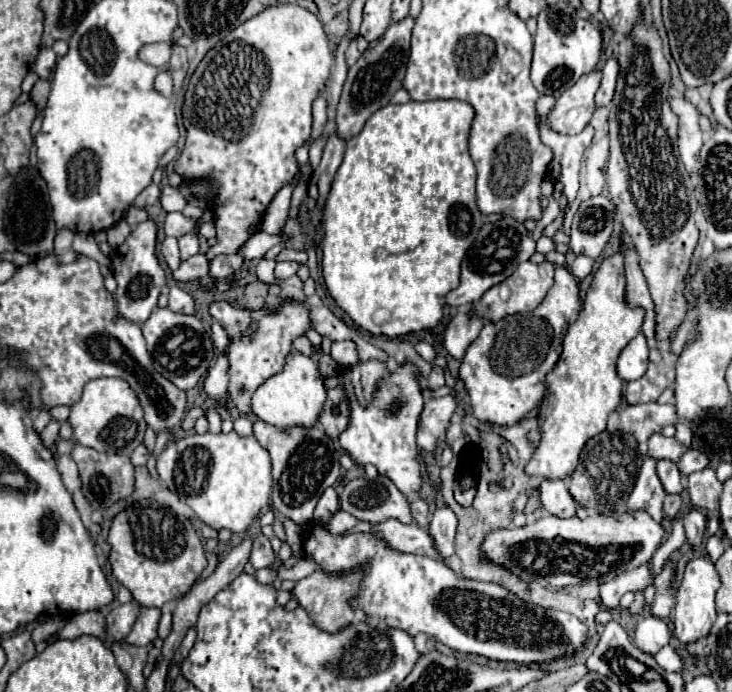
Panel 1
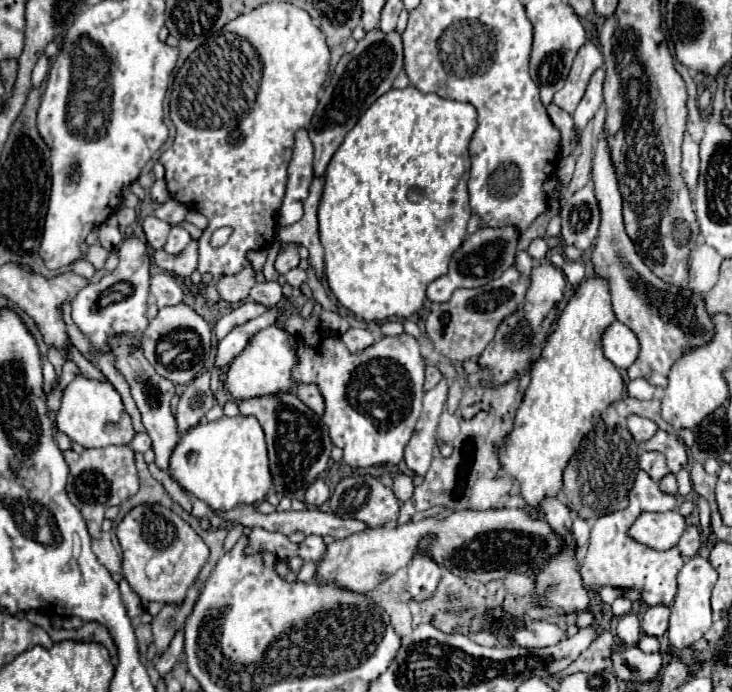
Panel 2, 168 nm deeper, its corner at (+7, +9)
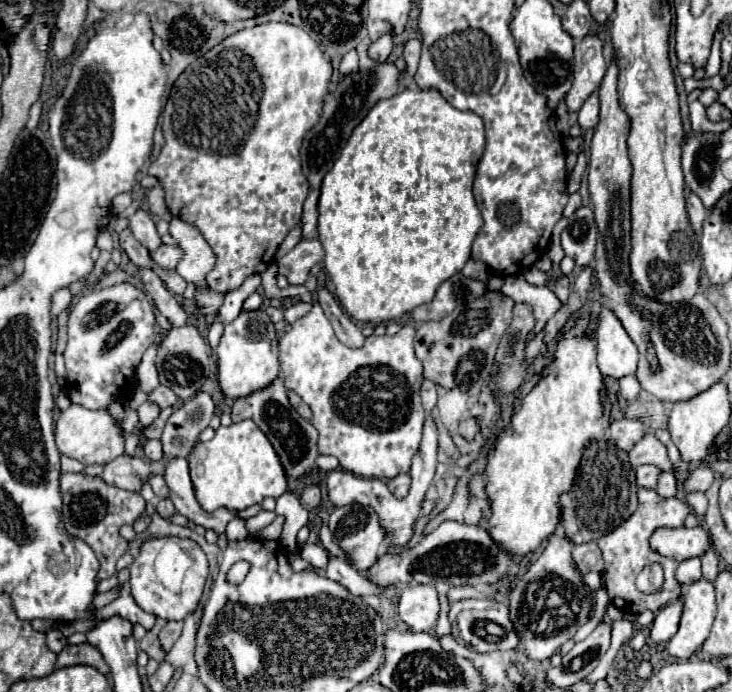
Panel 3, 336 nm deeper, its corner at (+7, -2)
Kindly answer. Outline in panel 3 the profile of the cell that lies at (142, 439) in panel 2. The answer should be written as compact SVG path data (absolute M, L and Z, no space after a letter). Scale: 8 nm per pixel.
M148 441L142 449L144 449L144 457L148 461L160 461L162 459L162 445L160 445L160 441Z

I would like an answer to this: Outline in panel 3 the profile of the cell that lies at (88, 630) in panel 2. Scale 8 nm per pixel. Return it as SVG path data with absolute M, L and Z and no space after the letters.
M90 643L66 645L66 647L58 653L58 663L56 663L56 667L68 667L68 665L78 665L78 663L92 665L92 667L96 667L100 673L110 675L110 667L108 667L108 663L104 661L102 653L100 653L96 647L92 647Z

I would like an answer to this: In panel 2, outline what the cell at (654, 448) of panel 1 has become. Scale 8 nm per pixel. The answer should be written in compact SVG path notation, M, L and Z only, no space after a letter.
M630 414L630 416L626 418L626 422L628 422L630 434L634 436L634 440L636 440L638 444L644 442L644 440L648 440L648 438L652 438L654 432L658 430L658 426L656 426L652 420L642 418L642 416L636 416L636 414Z

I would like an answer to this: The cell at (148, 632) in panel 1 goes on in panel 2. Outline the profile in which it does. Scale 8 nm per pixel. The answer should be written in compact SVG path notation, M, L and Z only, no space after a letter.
M124 578L120 580L120 594L122 594L124 606L126 606L126 610L128 610L128 616L130 616L130 618L136 618L136 616L140 616L140 614L144 612L142 600L132 592L130 584L128 584Z

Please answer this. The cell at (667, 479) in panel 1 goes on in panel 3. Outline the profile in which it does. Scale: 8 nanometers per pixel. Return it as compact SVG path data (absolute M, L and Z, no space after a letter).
M652 465L636 467L636 483L638 483L638 487L656 487L660 473L662 471L658 467L652 467Z

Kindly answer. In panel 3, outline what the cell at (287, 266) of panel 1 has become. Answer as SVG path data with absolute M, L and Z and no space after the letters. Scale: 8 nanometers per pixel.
M302 239L292 251L276 259L278 273L288 279L290 285L304 285L310 275L310 267L324 259L324 251L318 239Z

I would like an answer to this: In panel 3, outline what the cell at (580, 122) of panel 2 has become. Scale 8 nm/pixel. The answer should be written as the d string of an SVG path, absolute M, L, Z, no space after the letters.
M594 91L586 103L582 105L582 109L578 111L578 125L582 129L594 129L598 123L598 111L600 111L600 101L598 101L598 93Z

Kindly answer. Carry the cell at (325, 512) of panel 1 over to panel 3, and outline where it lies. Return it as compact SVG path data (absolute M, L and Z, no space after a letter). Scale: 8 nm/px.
M316 485L304 487L304 491L302 491L302 495L300 495L300 503L302 503L308 511L316 509L316 507L320 505L320 501L322 501L322 497L320 497L320 489L318 489Z

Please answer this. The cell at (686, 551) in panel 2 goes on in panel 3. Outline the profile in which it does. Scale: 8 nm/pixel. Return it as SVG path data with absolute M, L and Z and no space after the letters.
M700 557L686 559L676 569L676 579L682 583L682 587L686 587L688 583L692 583L692 581L696 581L700 577L702 577L702 573L700 573Z

